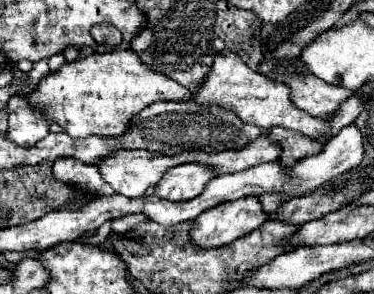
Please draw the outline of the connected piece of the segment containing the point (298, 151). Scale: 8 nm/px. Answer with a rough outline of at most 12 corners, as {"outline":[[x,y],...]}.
{"outline":[[273,127],[273,141],[283,143],[279,163],[291,169],[299,159],[321,153],[321,143],[301,133]]}

